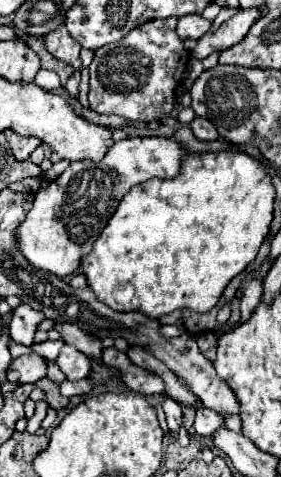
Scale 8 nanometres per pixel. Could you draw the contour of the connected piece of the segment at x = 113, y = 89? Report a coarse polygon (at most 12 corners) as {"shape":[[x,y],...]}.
{"shape":[[177,19],[97,49],[89,107],[169,115],[189,61]]}

